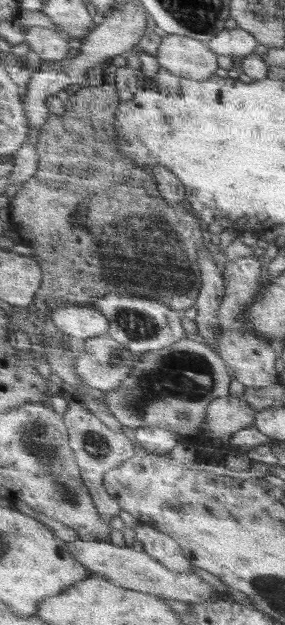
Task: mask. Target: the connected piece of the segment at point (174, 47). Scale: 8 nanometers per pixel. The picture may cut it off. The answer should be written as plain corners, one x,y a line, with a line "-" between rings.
169,35
164,38
157,54
160,65
178,76
202,81
212,78
220,70
220,55
214,52
209,43
198,41
186,36

